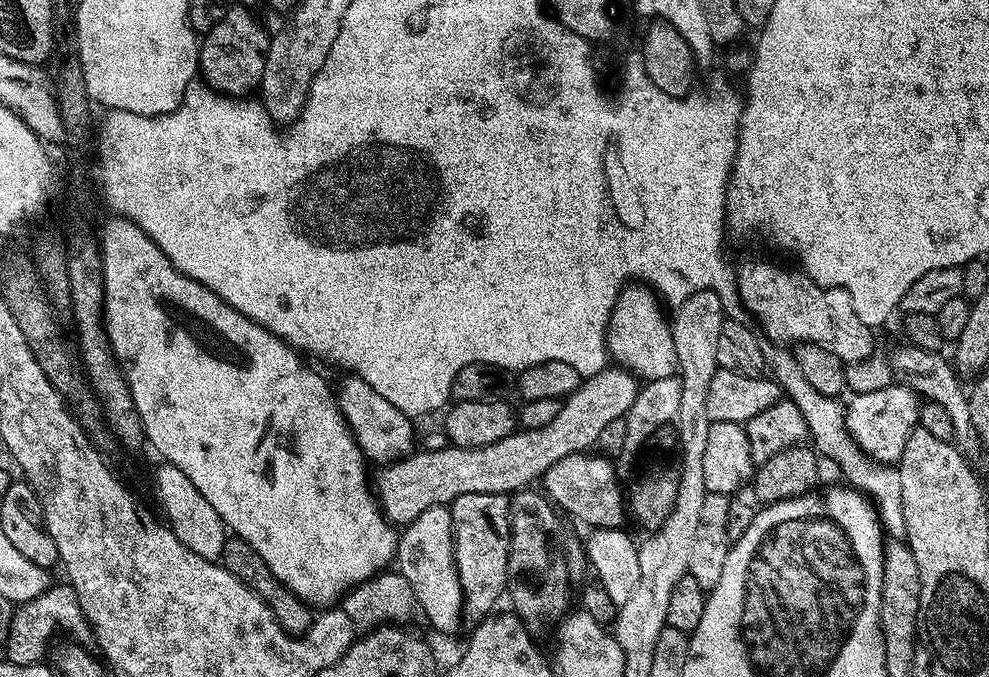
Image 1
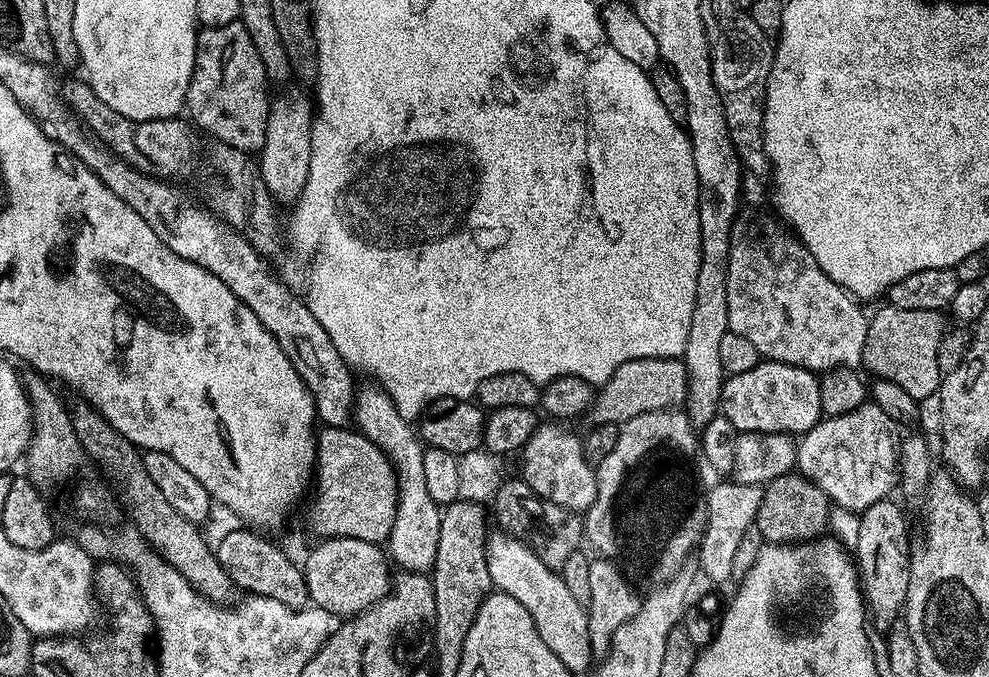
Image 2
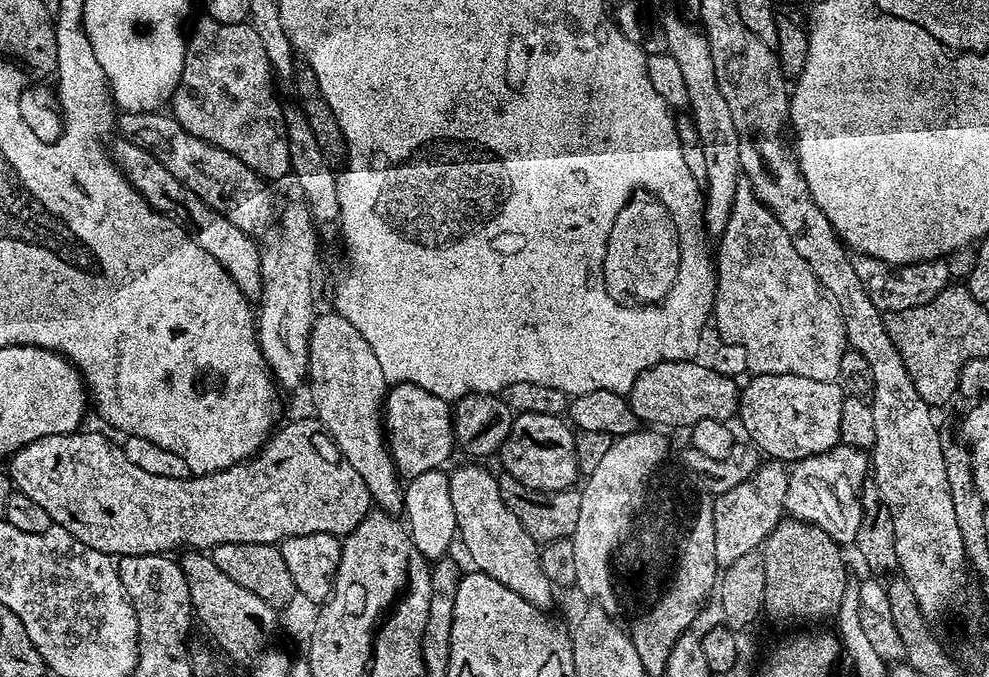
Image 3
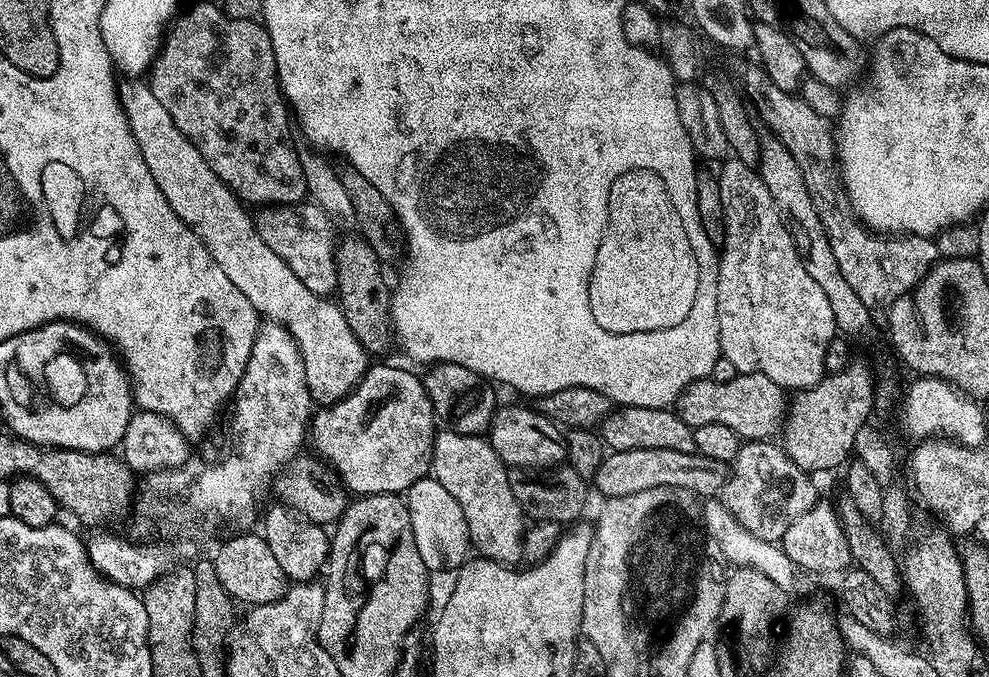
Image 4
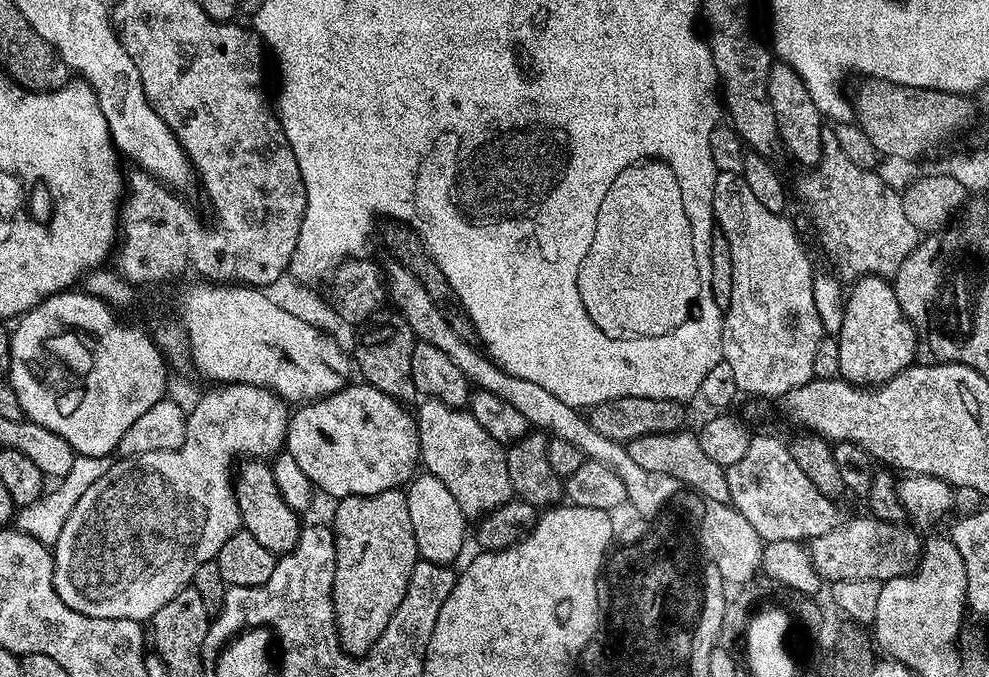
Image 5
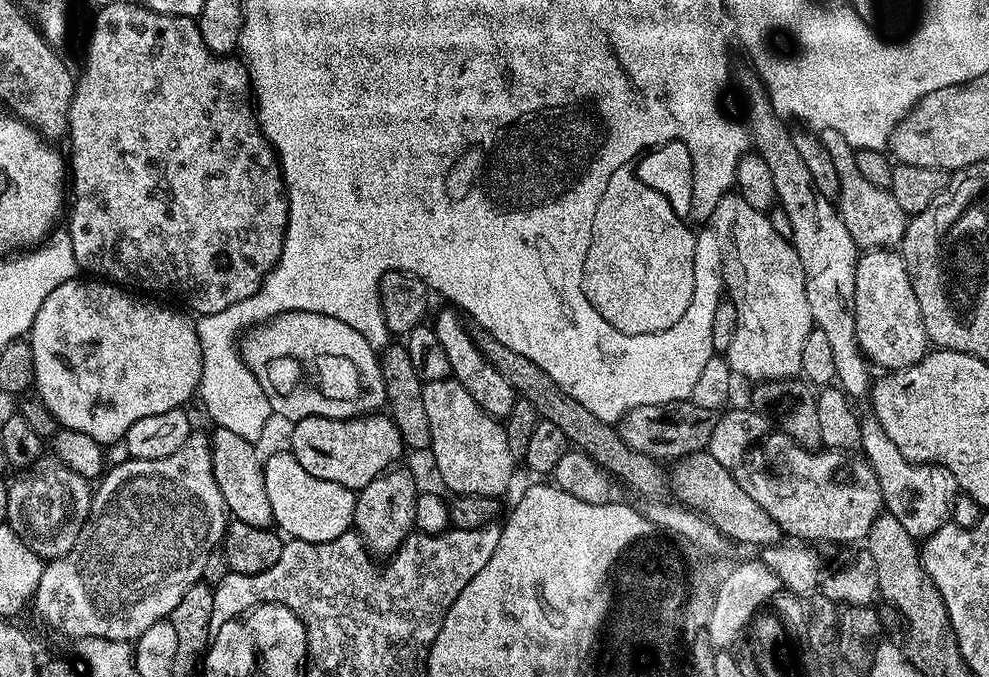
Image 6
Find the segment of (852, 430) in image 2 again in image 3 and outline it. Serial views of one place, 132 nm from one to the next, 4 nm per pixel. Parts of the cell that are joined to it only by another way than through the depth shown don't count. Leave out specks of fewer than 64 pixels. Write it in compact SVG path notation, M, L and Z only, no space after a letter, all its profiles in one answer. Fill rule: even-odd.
M839 443L836 447L831 448L829 452L824 452L820 456L808 456L804 460L797 460L791 465L788 473L788 489L786 490L786 502L784 503L784 511L789 517L805 520L808 524L818 526L822 530L826 530L826 534L830 534L830 538L834 538L837 542L855 541L858 534L858 526L862 522L862 514L864 513L863 503L859 499L848 500L852 495L859 493L863 489L866 481L870 476L870 456L863 448L852 448L849 444ZM820 480L824 484L832 487L832 492L836 496L832 496L829 500L823 500L820 497Z

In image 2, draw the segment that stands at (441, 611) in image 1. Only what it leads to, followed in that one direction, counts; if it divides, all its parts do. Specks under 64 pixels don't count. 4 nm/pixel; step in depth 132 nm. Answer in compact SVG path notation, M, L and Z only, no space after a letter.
M379 386L364 388L354 396L354 424L363 436L378 445L388 455L389 462L396 471L398 482L398 506L394 526L386 541L387 551L391 559L401 565L401 569L409 572L427 573L436 562L436 543L440 529L441 505L436 504L426 488L423 473L423 454L425 445L422 443L417 429L409 421L398 414L394 402L388 393Z

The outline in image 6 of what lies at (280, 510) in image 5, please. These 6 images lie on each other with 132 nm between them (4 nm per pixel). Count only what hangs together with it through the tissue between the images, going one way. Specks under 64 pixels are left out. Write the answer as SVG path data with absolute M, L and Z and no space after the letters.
M213 427L210 432L212 473L218 490L222 490L224 507L232 520L246 522L246 526L269 527L273 523L270 500L266 498L264 470L261 457L256 457L257 445L251 440L225 428Z

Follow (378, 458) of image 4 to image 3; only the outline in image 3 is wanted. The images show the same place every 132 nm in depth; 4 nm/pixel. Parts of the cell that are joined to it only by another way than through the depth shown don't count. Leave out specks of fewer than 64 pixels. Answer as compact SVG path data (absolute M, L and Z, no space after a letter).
M392 384L384 398L386 439L392 460L401 477L411 478L427 471L443 469L456 448L452 428L453 405L430 390L413 384Z

